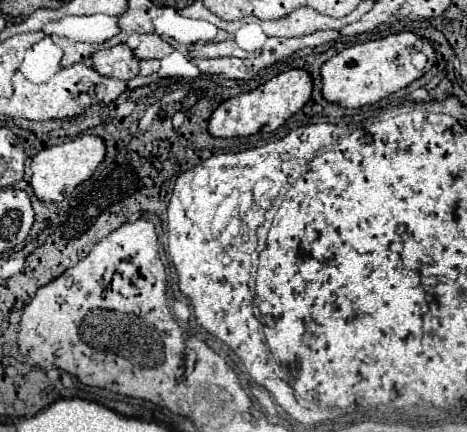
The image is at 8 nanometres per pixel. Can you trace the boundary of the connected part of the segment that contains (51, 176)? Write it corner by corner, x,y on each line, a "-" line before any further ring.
76,136
64,144
38,152
32,158
32,180
30,180
36,198
42,202
62,202
66,196
72,194
72,190
78,184
86,182
94,174
96,166
104,160
104,154
106,144
96,136

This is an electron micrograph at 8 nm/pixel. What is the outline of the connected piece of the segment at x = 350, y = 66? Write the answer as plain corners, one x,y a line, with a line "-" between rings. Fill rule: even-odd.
400,32
400,34
380,38
380,40
356,44
356,46
350,46
346,50
334,54
330,60
326,60
322,64
322,68
320,68
322,96
324,96
324,100
338,104
342,108
358,109
362,106
370,106
370,104
394,94
394,88
400,90
400,88
408,86
410,82
418,80
420,76
424,76
434,66
434,60
436,60
436,54
434,54
432,44
426,38
416,36
414,32
-
418,52
422,52
428,58
428,62
422,70
418,70
410,64

